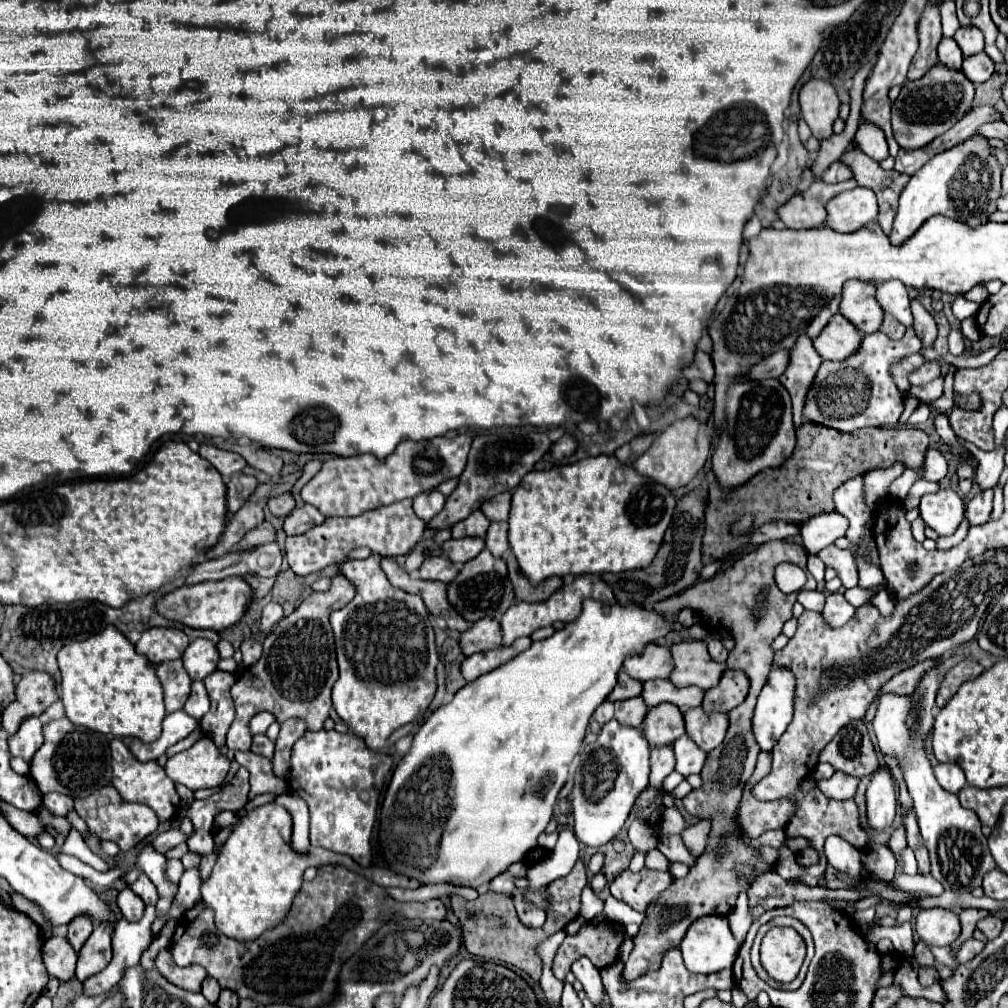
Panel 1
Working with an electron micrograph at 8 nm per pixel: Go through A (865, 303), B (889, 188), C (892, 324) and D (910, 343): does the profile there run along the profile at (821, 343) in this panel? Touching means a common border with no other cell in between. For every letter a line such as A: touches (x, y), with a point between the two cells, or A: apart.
A: touches (850, 322)
B: apart
C: apart
D: touches (846, 357)

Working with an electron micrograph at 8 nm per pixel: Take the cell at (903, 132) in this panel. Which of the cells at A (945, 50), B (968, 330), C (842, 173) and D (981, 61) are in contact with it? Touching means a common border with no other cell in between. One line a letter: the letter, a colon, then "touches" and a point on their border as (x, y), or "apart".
A: touches (949, 67)
B: apart
C: apart
D: touches (967, 77)

